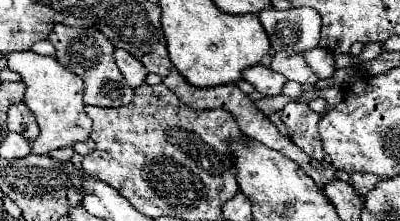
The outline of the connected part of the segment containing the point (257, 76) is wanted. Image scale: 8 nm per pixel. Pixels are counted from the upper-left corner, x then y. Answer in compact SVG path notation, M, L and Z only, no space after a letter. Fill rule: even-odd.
M255 65L255 67L245 69L243 79L249 81L265 97L279 95L283 91L283 85L287 83L283 75L279 75L277 71L271 71L267 65Z

